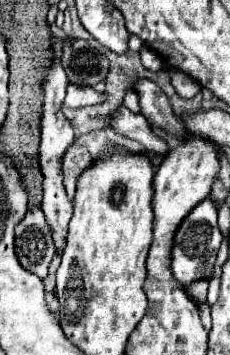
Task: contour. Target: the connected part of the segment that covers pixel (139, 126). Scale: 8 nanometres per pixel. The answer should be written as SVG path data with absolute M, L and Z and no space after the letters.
M123 104L111 114L111 118L107 120L105 126L113 128L115 132L119 132L123 136L129 136L129 138L141 142L147 150L151 150L159 156L167 154L167 144L157 138L157 134L151 130L149 122L141 114L129 112Z

